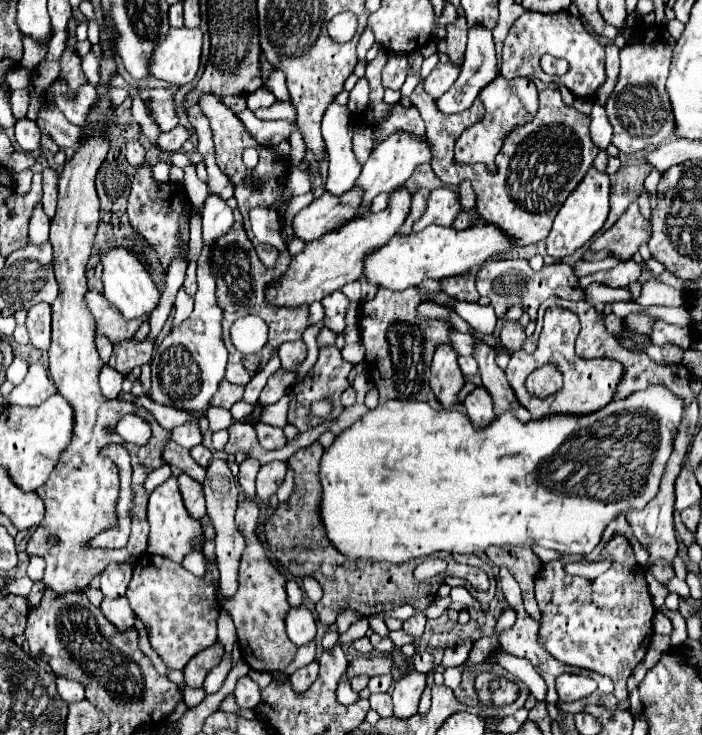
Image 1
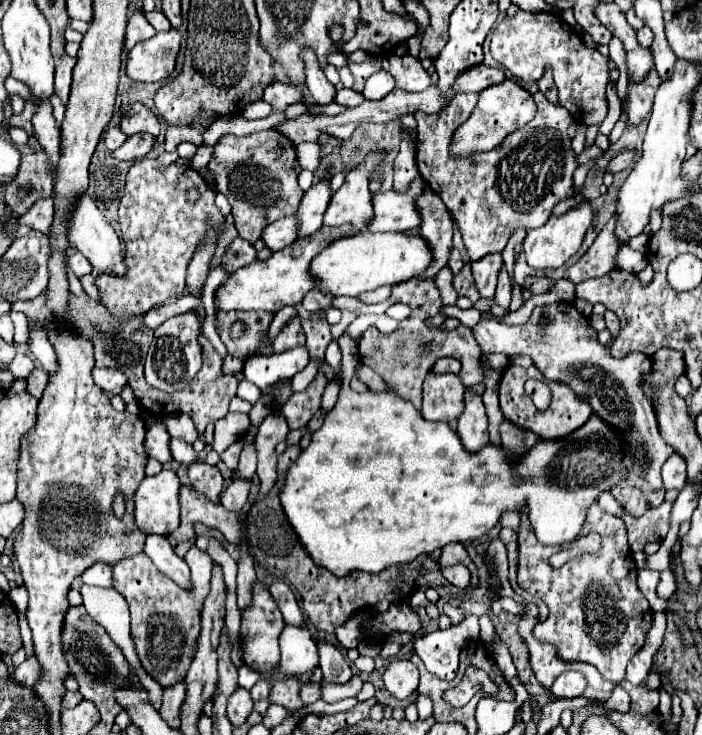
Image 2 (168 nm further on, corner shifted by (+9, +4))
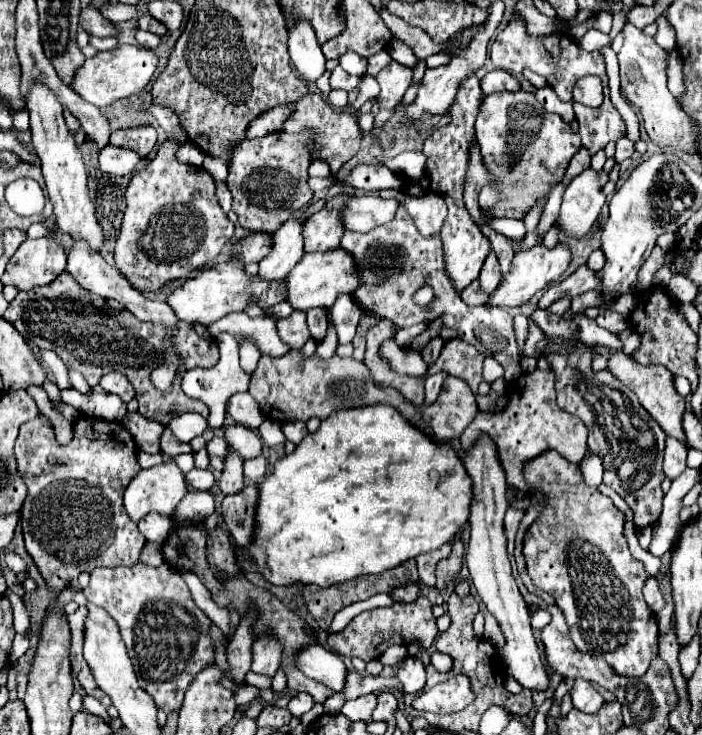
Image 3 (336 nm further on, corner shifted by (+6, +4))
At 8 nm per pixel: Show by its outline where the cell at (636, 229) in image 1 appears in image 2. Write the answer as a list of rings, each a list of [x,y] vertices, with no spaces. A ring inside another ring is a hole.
[[[612,218],[600,230],[600,234],[594,240],[594,244],[590,246],[590,250],[576,264],[572,264],[566,270],[564,278],[568,274],[572,274],[566,280],[570,280],[572,284],[580,284],[580,282],[590,280],[590,278],[600,278],[614,268],[614,256],[616,256],[616,250],[620,248],[618,238],[614,236],[614,226],[616,226],[616,218]]]

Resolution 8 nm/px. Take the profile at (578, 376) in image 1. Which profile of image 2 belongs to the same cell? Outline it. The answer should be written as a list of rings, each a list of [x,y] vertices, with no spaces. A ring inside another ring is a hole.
[[[508,366],[506,372],[502,374],[502,380],[500,380],[500,408],[502,408],[504,418],[508,418],[512,424],[516,424],[524,430],[536,432],[542,440],[560,440],[560,436],[568,436],[570,432],[578,430],[592,416],[592,410],[590,410],[588,402],[578,400],[576,394],[560,382],[546,382],[550,392],[552,392],[552,402],[550,402],[546,412],[538,412],[532,404],[532,398],[524,392],[524,382],[530,380],[530,378],[542,380],[542,374],[536,366],[530,366],[530,368]]]

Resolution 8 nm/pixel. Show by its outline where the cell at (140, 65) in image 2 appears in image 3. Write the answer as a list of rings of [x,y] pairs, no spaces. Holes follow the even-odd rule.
[[[119,44],[115,50],[97,52],[95,58],[85,60],[83,68],[79,68],[79,72],[75,74],[73,88],[87,102],[103,108],[107,104],[113,104],[115,100],[141,94],[143,88],[153,78],[157,66],[159,66],[159,56],[153,50],[141,48],[141,46],[131,46],[131,44]]]

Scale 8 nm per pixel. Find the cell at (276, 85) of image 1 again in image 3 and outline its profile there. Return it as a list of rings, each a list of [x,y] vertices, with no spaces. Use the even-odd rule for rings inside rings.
[[[365,74],[360,82],[360,89],[357,99],[351,105],[353,112],[335,112],[323,98],[321,94],[305,94],[293,104],[293,114],[283,122],[283,132],[289,134],[301,134],[301,132],[311,132],[313,136],[313,156],[317,160],[323,160],[329,164],[331,172],[335,174],[347,160],[355,156],[359,150],[359,140],[361,140],[361,128],[357,124],[360,108],[369,99],[377,97],[380,92],[379,84],[372,75]]]

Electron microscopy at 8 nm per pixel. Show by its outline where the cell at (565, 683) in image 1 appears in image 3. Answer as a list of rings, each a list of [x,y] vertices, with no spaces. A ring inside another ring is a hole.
[[[581,678],[575,680],[575,684],[573,684],[573,688],[571,688],[569,694],[571,694],[573,706],[579,708],[579,710],[583,710],[583,712],[587,712],[587,714],[597,712],[601,708],[601,704],[603,704],[601,694],[591,686],[591,682],[581,680]]]

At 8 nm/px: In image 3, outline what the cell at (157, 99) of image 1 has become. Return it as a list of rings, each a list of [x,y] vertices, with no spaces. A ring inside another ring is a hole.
[[[135,126],[127,130],[115,130],[111,134],[111,144],[133,148],[135,152],[139,152],[141,158],[145,158],[151,152],[155,142],[157,142],[157,130],[153,126]]]

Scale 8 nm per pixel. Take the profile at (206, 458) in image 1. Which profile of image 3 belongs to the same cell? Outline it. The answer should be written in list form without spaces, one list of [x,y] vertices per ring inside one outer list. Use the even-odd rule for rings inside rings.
[[[165,428],[163,436],[161,436],[161,450],[165,456],[169,458],[175,458],[179,454],[185,454],[185,452],[191,452],[191,444],[185,444],[185,442],[179,442],[169,428]]]

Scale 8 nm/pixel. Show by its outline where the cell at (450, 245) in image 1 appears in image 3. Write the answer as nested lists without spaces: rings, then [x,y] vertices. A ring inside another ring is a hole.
[[[343,248],[327,250],[327,252],[311,252],[305,254],[303,260],[287,274],[287,288],[289,296],[287,302],[295,310],[309,310],[309,308],[331,308],[341,294],[353,294],[357,288],[363,286],[359,278],[359,266],[355,256]]]

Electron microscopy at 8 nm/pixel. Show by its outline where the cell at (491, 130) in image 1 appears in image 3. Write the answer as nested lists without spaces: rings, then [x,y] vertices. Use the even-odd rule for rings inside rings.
[[[505,90],[485,96],[477,114],[475,130],[483,160],[497,180],[497,188],[481,188],[479,204],[485,210],[491,210],[495,218],[523,218],[545,194],[547,184],[561,180],[571,156],[581,146],[579,136],[573,134],[559,116],[547,112],[537,102],[535,94],[525,90]],[[517,180],[521,180],[521,184],[513,186]]]

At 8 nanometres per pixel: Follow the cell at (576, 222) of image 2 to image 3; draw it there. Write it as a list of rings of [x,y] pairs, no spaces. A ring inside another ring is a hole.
[[[557,242],[555,248],[545,248],[545,244],[537,244],[529,250],[521,250],[513,258],[511,272],[501,280],[499,288],[489,296],[489,304],[493,306],[519,306],[527,302],[535,292],[543,290],[545,286],[553,284],[561,278],[561,274],[569,268],[571,262],[571,248],[565,242]]]

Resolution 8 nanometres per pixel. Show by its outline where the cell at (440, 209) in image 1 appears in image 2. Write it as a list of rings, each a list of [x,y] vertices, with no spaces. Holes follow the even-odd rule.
[[[416,176],[408,190],[378,192],[372,196],[374,218],[368,224],[368,232],[404,232],[420,226],[420,214],[414,206],[414,198],[424,190],[424,180]]]

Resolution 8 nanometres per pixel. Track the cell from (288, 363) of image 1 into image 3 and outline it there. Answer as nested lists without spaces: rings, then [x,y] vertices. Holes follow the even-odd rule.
[[[295,310],[291,316],[281,318],[277,322],[277,332],[279,332],[279,338],[289,348],[295,348],[295,350],[299,350],[311,338],[307,330],[307,322],[305,322],[305,312],[301,310]]]

